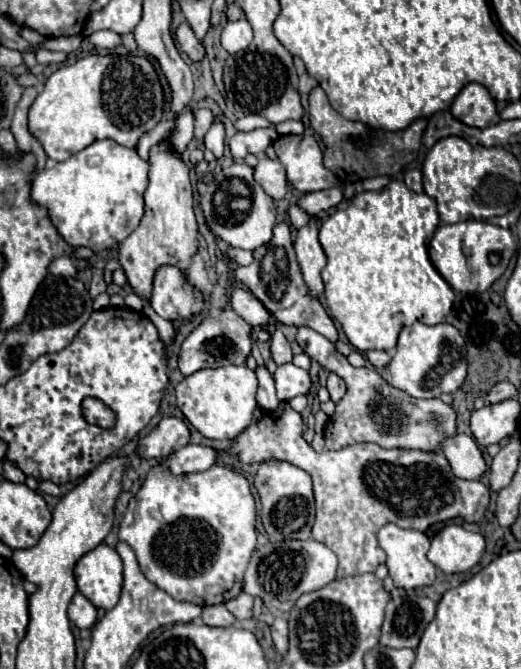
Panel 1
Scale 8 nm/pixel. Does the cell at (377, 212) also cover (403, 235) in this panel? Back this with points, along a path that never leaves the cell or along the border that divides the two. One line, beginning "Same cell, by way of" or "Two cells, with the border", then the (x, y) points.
Same cell, by way of (388, 221)

